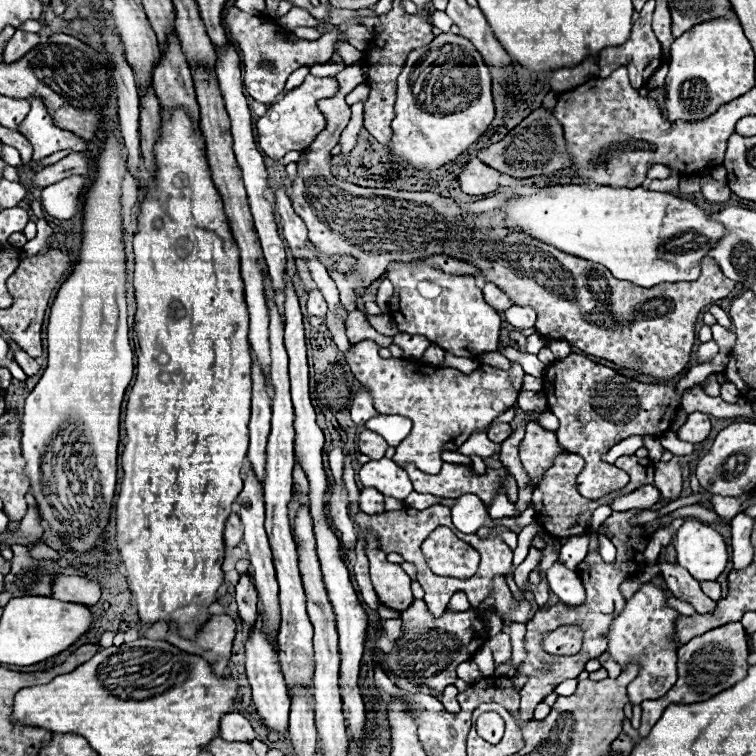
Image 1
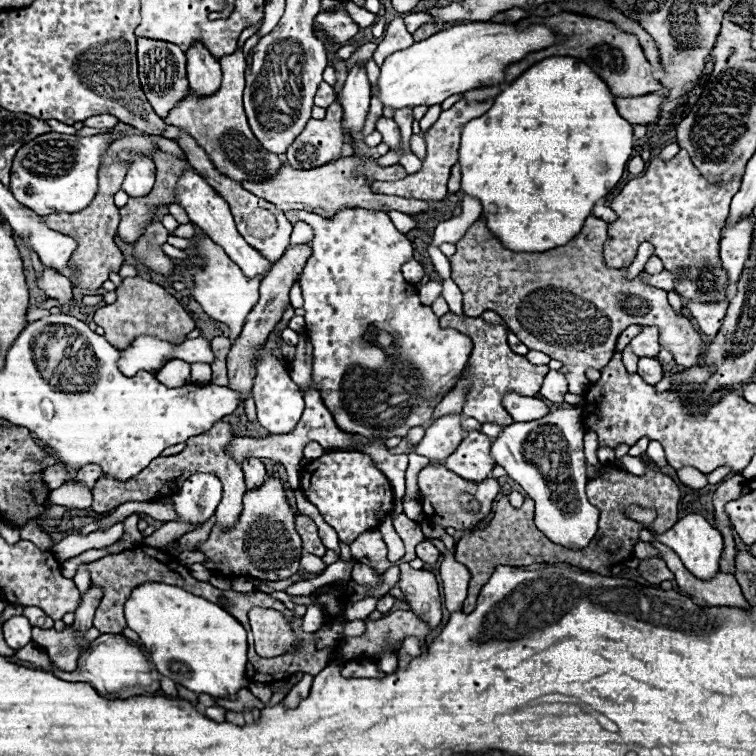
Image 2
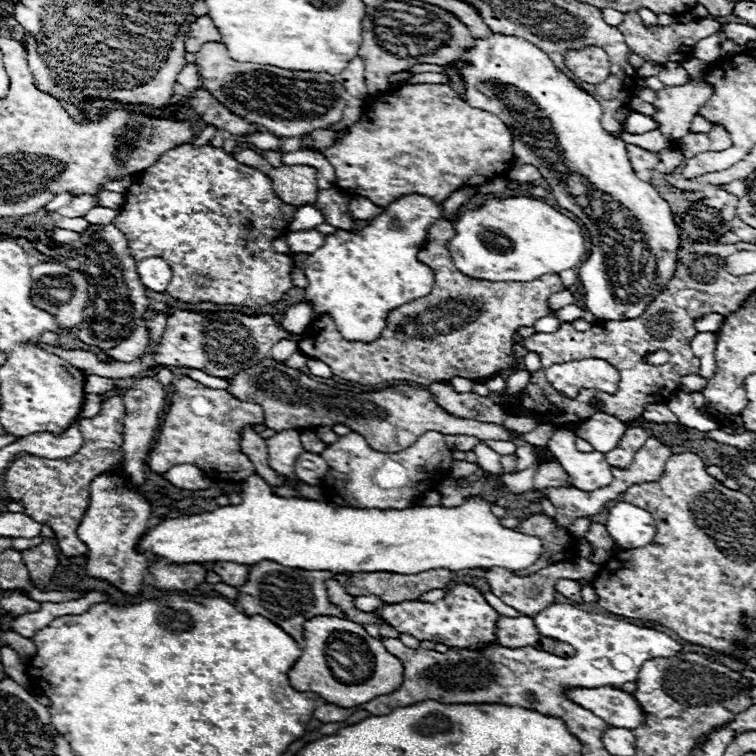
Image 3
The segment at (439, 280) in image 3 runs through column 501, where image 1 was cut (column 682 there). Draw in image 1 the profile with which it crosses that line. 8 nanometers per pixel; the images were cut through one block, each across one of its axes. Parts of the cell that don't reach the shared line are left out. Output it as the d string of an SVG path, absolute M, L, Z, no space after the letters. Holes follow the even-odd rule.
M356 62L352 66L346 66L336 76L340 88L332 98L324 98L318 102L320 112L326 116L326 128L316 136L316 140L302 152L302 158L298 162L298 174L290 186L290 200L298 216L308 226L308 238L320 248L320 252L350 252L358 258L358 264L350 276L342 276L336 270L330 270L330 276L336 280L340 290L340 302L346 310L356 308L356 292L358 288L368 288L370 282L380 278L386 272L386 266L390 262L412 262L424 256L432 256L436 252L444 252L462 260L468 260L470 264L478 266L486 278L486 282L494 282L516 306L530 306L536 310L536 330L544 338L550 340L568 340L578 350L606 358L620 368L634 370L644 376L652 378L664 378L670 380L678 376L690 360L690 352L694 346L694 326L700 310L708 304L714 304L720 298L726 298L736 282L726 278L718 264L712 258L702 258L702 274L694 282L666 282L658 284L656 288L640 288L632 282L614 278L608 268L600 264L592 264L588 260L580 260L576 256L568 256L540 240L532 240L530 236L508 232L504 228L502 220L504 216L492 214L466 214L458 206L454 206L452 198L444 198L440 194L432 192L406 192L406 190L390 190L390 188L364 188L350 182L340 182L332 176L330 168L330 150L338 144L338 138L342 130L346 128L350 120L350 106L346 104L346 94L352 92L358 84L366 80L364 62Z

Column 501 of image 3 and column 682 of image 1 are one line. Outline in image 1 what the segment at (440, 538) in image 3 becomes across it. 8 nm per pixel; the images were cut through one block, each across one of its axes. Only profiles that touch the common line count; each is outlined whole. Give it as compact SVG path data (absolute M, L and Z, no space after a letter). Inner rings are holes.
M684 518L674 538L674 550L678 564L696 580L716 580L728 564L724 538L696 518Z

